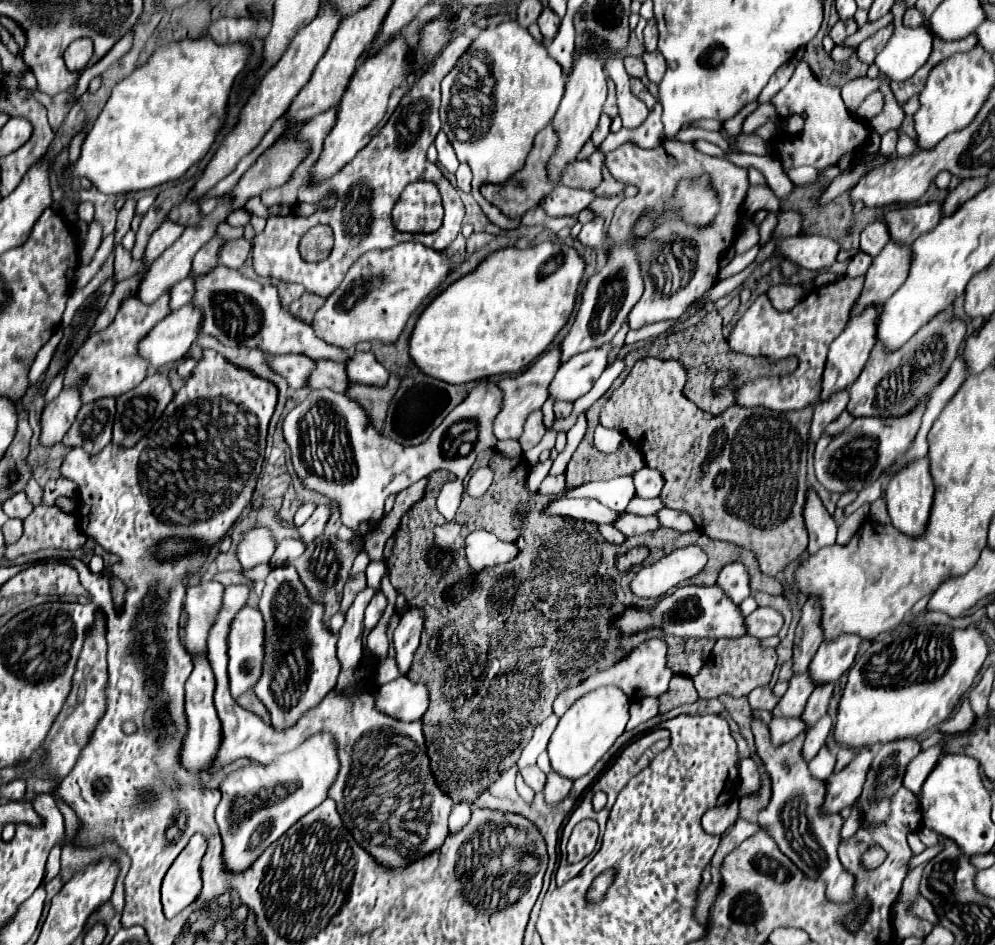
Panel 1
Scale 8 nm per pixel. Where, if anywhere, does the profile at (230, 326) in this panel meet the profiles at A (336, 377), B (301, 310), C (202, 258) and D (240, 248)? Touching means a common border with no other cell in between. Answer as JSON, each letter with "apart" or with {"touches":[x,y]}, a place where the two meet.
{"A":{"touches":[330,359]},"B":{"touches":[298,318]},"C":{"touches":[206,272]},"D":{"touches":[227,267]}}

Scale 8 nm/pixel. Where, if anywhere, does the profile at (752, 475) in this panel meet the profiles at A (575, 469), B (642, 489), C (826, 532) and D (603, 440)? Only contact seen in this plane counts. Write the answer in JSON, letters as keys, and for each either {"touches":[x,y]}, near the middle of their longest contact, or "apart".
{"A":{"touches":[639,449]},"B":{"touches":[660,475]},"C":{"touches":[804,520]},"D":{"touches":[613,429]}}

